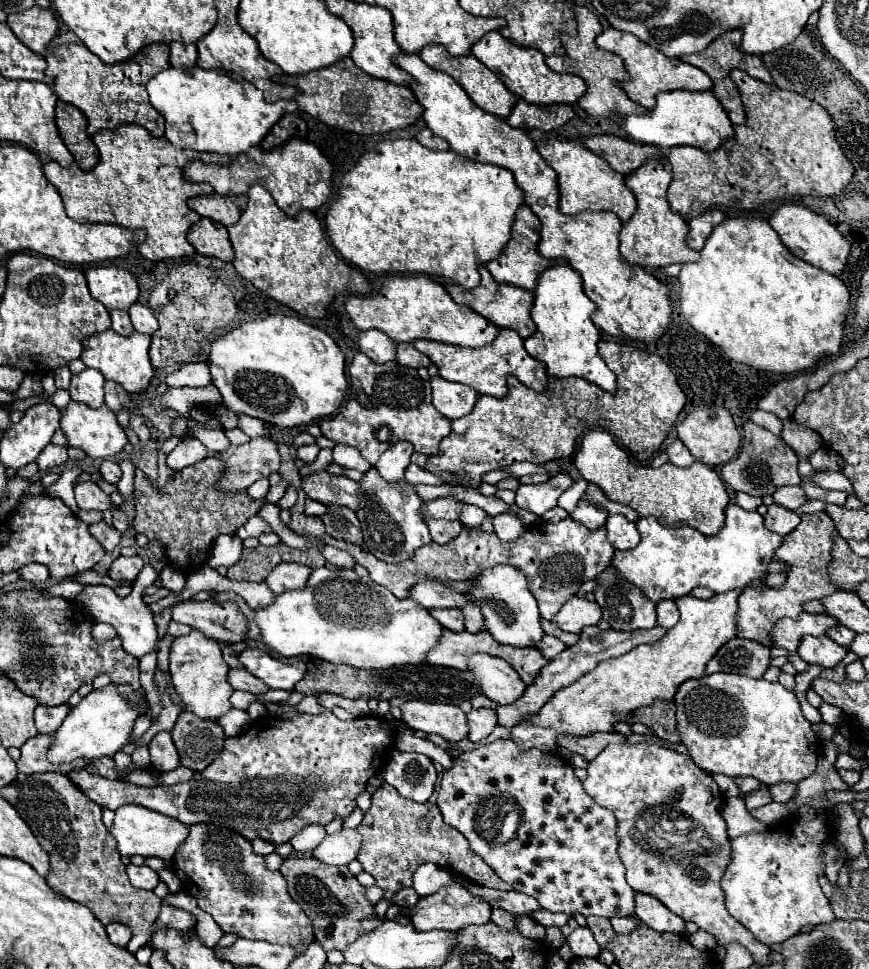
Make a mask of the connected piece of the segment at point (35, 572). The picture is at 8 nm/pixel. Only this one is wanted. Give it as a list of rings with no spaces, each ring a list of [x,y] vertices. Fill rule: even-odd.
[[[26,564],[18,570],[22,580],[28,580],[32,584],[42,584],[48,580],[48,568],[44,564]]]

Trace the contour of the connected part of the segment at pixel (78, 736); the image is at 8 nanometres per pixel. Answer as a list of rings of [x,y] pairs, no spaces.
[[[108,684],[102,690],[90,692],[76,704],[62,726],[52,734],[52,744],[46,758],[52,764],[72,764],[76,760],[98,760],[104,756],[114,756],[124,744],[130,742],[130,730],[134,720],[140,716],[138,704],[140,692],[130,690],[130,686]]]

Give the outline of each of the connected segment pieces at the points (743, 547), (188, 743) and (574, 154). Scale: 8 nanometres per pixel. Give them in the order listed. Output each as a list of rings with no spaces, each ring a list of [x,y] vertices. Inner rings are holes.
[[[738,504],[726,506],[726,522],[714,536],[704,536],[690,526],[668,528],[668,526],[662,526],[656,518],[640,518],[636,526],[642,536],[640,544],[632,550],[616,550],[614,558],[612,558],[612,566],[616,570],[620,570],[620,574],[628,582],[632,582],[634,586],[640,586],[640,590],[652,602],[660,602],[666,598],[674,600],[678,596],[686,596],[696,586],[710,588],[716,594],[722,594],[722,592],[728,592],[734,588],[746,588],[752,580],[766,574],[768,564],[774,558],[774,550],[782,544],[782,538],[778,538],[778,534],[764,528],[764,518],[758,512],[742,510]]]
[[[182,712],[170,734],[180,754],[180,764],[194,772],[210,766],[220,756],[226,740],[218,722],[194,718],[192,712]]]
[[[550,138],[538,148],[538,152],[558,174],[562,214],[578,214],[582,210],[610,210],[618,214],[622,222],[626,222],[634,214],[636,198],[624,184],[624,176],[614,172],[606,160],[590,152],[584,144],[574,142],[574,140]]]

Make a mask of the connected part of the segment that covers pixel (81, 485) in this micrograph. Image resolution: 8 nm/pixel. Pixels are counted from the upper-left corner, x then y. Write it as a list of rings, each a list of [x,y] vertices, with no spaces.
[[[78,482],[74,486],[74,494],[76,494],[76,504],[80,510],[110,510],[112,502],[110,502],[110,496],[104,494],[100,490],[98,484],[94,482]]]

